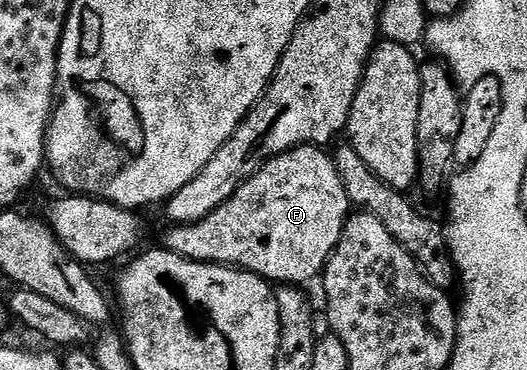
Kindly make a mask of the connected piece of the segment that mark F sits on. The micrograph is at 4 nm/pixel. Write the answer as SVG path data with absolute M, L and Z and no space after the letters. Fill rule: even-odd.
M299 145L297 149L270 158L250 180L234 191L230 199L226 199L226 203L222 203L222 207L206 215L206 219L192 225L172 225L162 241L163 248L191 261L245 269L247 273L256 273L277 286L307 286L307 281L315 277L317 280L323 274L350 216L348 196L342 187L342 179L338 179L336 162L324 153L327 152L315 145Z

